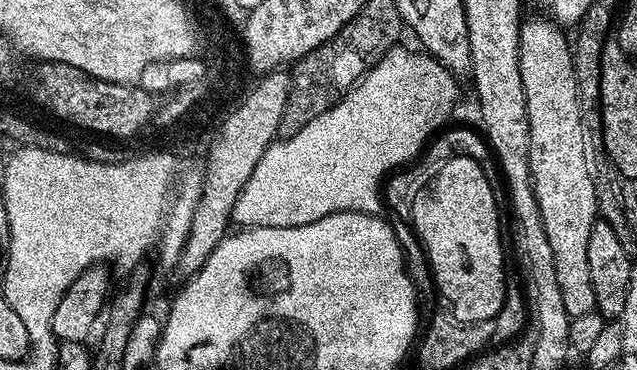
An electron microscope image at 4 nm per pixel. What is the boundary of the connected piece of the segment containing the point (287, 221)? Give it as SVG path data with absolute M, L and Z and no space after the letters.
M404 45L392 47L390 53L393 67L409 67L409 75L425 75L425 99L433 99L433 107L340 107L335 104L327 113L315 117L315 121L307 121L299 133L270 143L235 201L231 216L234 224L242 228L294 227L319 221L331 213L358 211L375 215L382 210L383 184L387 176L402 165L412 164L435 133L449 123L449 114L457 107L453 86L459 83L458 76L428 53L416 55Z

